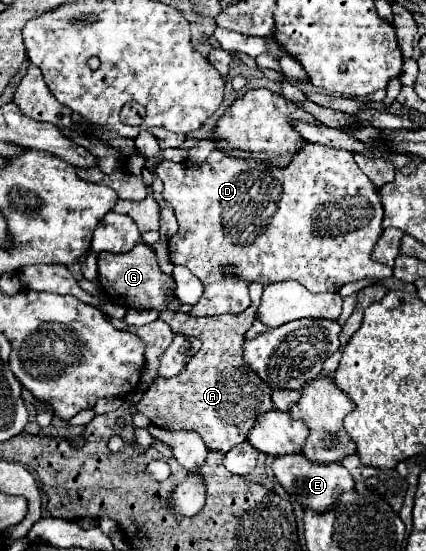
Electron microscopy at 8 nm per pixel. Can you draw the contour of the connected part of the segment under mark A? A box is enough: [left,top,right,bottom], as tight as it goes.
[136,282,272,452]

